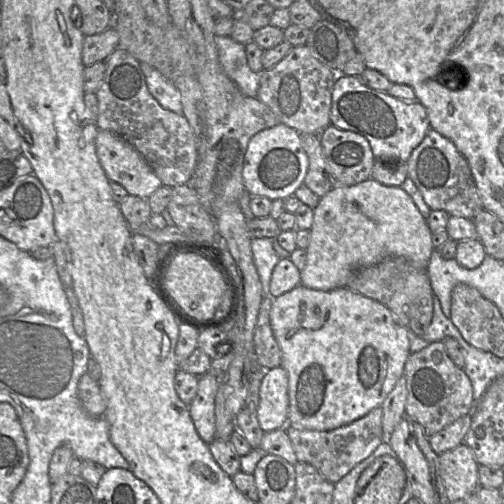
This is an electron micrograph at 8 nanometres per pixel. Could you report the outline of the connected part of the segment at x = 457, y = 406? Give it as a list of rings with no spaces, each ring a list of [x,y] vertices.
[[[442,341],[429,342],[422,350],[410,353],[405,362],[404,377],[408,392],[405,403],[405,416],[409,421],[418,422],[427,437],[437,433],[461,416],[471,414],[474,408],[473,388],[470,379],[462,368],[453,363]]]

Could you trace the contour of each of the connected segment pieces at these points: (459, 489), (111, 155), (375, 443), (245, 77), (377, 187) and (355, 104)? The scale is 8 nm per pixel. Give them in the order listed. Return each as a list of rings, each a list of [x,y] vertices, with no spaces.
[[[464,443],[438,454],[438,465],[450,502],[470,496],[480,486],[479,464],[472,449]]]
[[[99,130],[95,138],[96,154],[109,181],[123,186],[129,195],[144,199],[162,186],[161,180],[153,172],[142,155],[125,139],[108,130]]]
[[[373,408],[364,416],[329,431],[308,430],[286,425],[298,462],[315,467],[329,482],[335,484],[354,466],[367,458],[382,442],[382,408]]]
[[[215,35],[215,42],[223,72],[244,95],[257,98],[260,73],[254,72],[248,66],[245,45],[230,36]]]
[[[369,178],[355,185],[332,188],[320,197],[314,209],[306,265],[300,271],[301,285],[322,291],[346,287],[359,269],[393,257],[426,269],[434,251],[432,233],[401,186],[388,186]]]
[[[342,72],[337,74],[334,83],[330,120],[331,125],[341,130],[353,131],[366,138],[377,160],[395,163],[406,163],[413,149],[422,142],[430,129],[426,108],[418,100],[402,101],[386,91],[368,87],[360,80],[360,76],[348,76]]]

